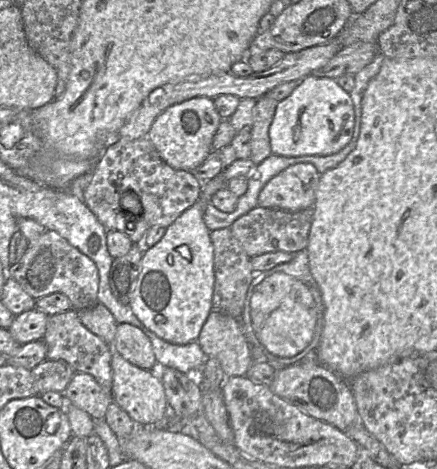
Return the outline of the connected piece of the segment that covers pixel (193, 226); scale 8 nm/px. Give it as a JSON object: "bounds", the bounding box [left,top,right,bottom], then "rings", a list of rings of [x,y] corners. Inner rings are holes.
{"bounds":[129,173,227,345],"rings":[[[220,173],[203,183],[199,199],[166,228],[164,236],[150,248],[145,248],[140,263],[140,272],[131,296],[129,307],[138,320],[159,338],[176,345],[197,342],[207,317],[213,310],[214,254],[210,231],[203,221],[203,214],[212,196],[227,187]]]}

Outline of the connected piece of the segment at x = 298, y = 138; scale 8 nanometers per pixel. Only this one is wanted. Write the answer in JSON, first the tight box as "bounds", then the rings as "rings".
{"bounds":[269,75,355,157],"rings":[[[317,75],[305,76],[284,100],[278,102],[269,127],[271,154],[285,157],[328,156],[344,148],[352,138],[355,113],[350,94],[335,79]]]}

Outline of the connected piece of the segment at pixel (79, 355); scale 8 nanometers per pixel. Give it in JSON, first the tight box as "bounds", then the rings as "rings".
{"bounds":[42,309,112,392],"rings":[[[70,309],[48,316],[46,331],[42,340],[47,348],[46,360],[62,360],[69,364],[76,373],[90,374],[105,390],[111,392],[112,347],[82,324],[77,310]]]}

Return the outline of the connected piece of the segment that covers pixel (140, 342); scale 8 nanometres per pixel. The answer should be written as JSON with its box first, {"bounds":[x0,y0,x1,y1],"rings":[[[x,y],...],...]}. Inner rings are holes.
{"bounds":[113,324,159,371],"rings":[[[117,324],[113,350],[141,369],[157,371],[159,368],[149,338],[131,324]]]}

